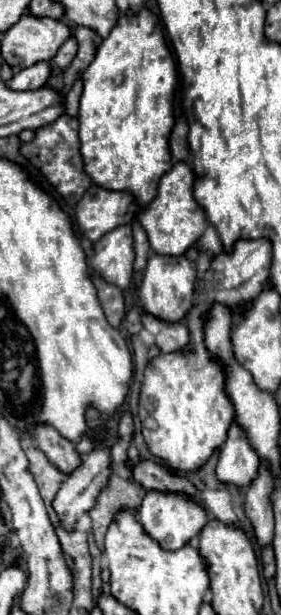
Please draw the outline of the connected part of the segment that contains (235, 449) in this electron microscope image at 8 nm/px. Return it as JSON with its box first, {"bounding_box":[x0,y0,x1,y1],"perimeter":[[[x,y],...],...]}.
{"bounding_box":[218,424,260,488],"perimeter":[[[230,424],[226,442],[220,450],[218,458],[218,480],[224,484],[234,484],[238,488],[246,488],[258,472],[260,460],[254,448],[250,448],[250,440],[246,440],[246,432],[238,428],[238,424]]]}

